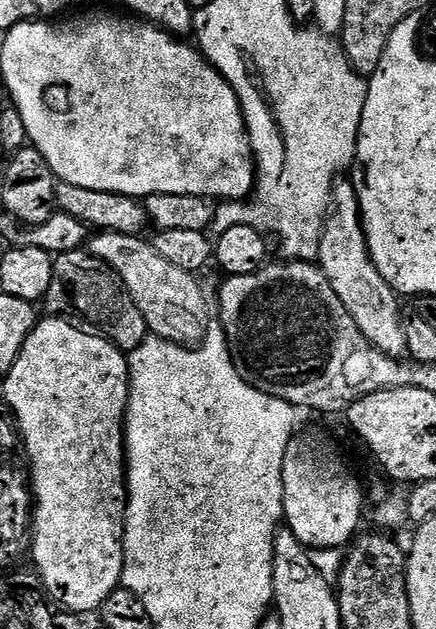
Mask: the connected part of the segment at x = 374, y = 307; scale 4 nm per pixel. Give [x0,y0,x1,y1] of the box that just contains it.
[318,181,404,356]

